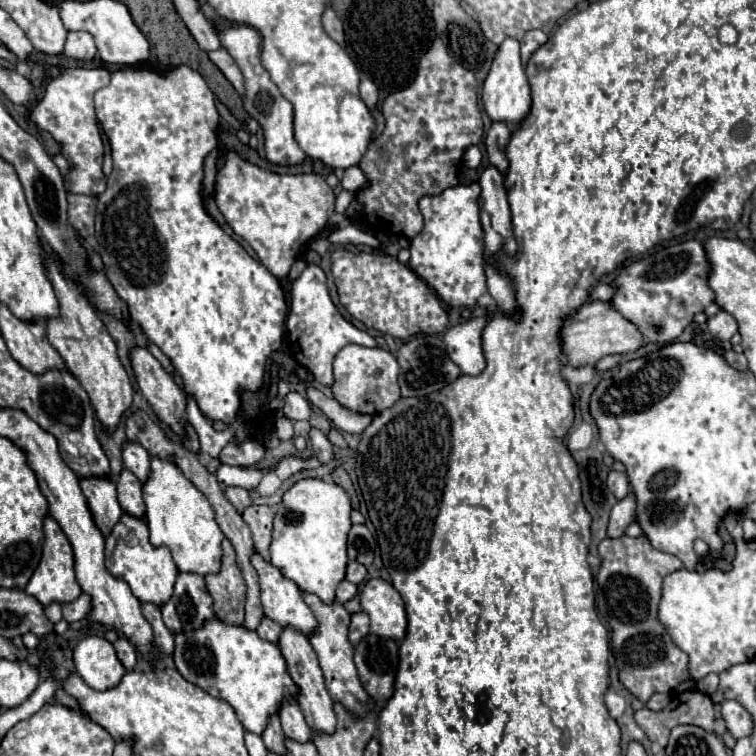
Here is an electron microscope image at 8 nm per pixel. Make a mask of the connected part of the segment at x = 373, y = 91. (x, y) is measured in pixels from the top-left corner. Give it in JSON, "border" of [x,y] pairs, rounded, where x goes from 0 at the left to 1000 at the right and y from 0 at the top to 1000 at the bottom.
{"border":[[[480,102],[475,110],[475,118],[478,118],[478,131],[488,139],[488,144],[493,144],[499,139],[499,112],[491,104]]]}

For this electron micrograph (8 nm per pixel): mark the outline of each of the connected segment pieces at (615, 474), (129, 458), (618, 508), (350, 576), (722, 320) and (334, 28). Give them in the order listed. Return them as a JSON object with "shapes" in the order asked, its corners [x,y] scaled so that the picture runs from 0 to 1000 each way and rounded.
{"shapes":[[[[808,623],[806,626],[806,647],[811,647],[811,652],[813,652],[816,660],[827,657],[835,649],[835,642],[832,642],[829,628],[821,626],[821,623]]],[[[165,583],[163,586],[163,615],[176,623],[187,639],[194,636],[197,631],[197,599],[189,589],[179,583]]],[[[832,652],[827,660],[816,663],[816,668],[808,673],[808,684],[806,684],[806,700],[803,708],[806,710],[821,710],[827,705],[827,700],[840,689],[840,655]]],[[[462,742],[459,745],[459,761],[456,761],[459,769],[475,774],[483,766],[483,761],[485,761],[485,753],[480,747],[475,747],[472,742]]],[[[956,409],[948,417],[938,419],[935,430],[938,430],[940,443],[948,446],[948,448],[954,448],[954,451],[962,451],[962,448],[967,448],[975,440],[975,425],[972,425],[972,419],[964,417]]],[[[433,9],[425,20],[425,30],[427,30],[427,38],[433,41],[433,46],[438,52],[443,52],[448,60],[456,60],[456,46],[454,46],[454,33],[448,28],[448,22],[443,20],[443,15],[438,9]]]]}

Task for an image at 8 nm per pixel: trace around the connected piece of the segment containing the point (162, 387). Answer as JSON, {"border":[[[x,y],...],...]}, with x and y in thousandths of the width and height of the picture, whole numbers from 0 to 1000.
{"border":[[[176,459],[171,464],[171,472],[189,525],[200,533],[202,544],[213,557],[218,557],[231,573],[242,575],[242,546],[245,546],[242,517],[231,509],[229,499],[218,493],[213,480],[197,467],[197,462]]]}

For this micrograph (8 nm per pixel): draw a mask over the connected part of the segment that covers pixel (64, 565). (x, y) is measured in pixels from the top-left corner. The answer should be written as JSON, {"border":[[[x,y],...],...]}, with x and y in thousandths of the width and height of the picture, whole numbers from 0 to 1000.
{"border":[[[70,684],[60,687],[60,721],[57,721],[57,737],[52,750],[46,753],[44,763],[38,766],[33,784],[46,790],[57,803],[67,800],[67,798],[91,798],[99,795],[107,787],[107,779],[99,769],[99,755],[97,755],[97,726],[91,713],[86,710],[86,705],[81,702],[81,697],[75,694],[75,689]]]}

